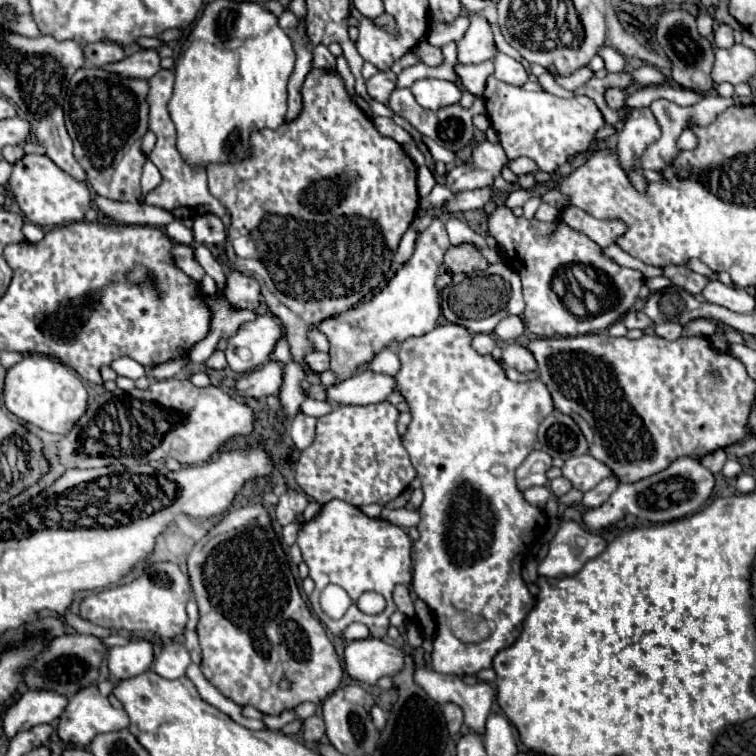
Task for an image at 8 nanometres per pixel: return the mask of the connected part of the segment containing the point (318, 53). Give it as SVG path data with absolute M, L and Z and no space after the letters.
M323 44L313 46L311 52L313 52L313 68L325 68L325 70L335 68L335 56L327 50L327 46Z

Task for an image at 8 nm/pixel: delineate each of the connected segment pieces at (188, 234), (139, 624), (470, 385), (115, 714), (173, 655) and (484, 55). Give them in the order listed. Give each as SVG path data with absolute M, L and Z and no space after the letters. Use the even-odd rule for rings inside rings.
M173 220L171 224L167 224L167 226L165 226L165 232L167 232L167 236L169 236L171 240L175 240L177 244L189 246L189 244L193 242L193 232L191 232L187 226L183 226L181 220Z
M155 562L145 572L123 586L105 588L97 594L87 596L81 602L79 616L83 620L89 620L97 626L105 628L127 628L135 632L137 636L159 636L163 640L171 640L179 634L183 634L187 624L187 612L185 604L191 598L189 578L179 570L173 562Z
M457 324L437 326L427 336L405 340L399 348L399 358L401 370L395 378L413 414L401 440L425 494L421 522L417 524L421 538L413 542L415 556L411 552L413 590L439 622L433 638L431 668L439 674L477 674L483 668L491 668L493 656L519 638L523 620L533 608L533 596L521 578L521 562L547 520L515 488L515 468L533 450L537 428L553 412L553 400L543 382L509 382L499 362L491 356L479 356L471 348L471 334ZM461 610L475 612L489 622L489 636L483 640L457 638L451 630L451 618Z
M87 686L83 690L79 690L67 704L65 712L59 718L57 724L57 734L61 738L61 742L69 748L77 746L77 748L89 748L91 740L97 734L103 732L115 732L115 730L123 730L129 726L129 716L123 710L117 710L111 706L111 702L107 698L103 698L97 690L97 686Z
M169 642L161 648L157 660L153 662L153 670L165 680L175 680L185 676L189 664L191 664L191 656L187 648L181 642Z
M473 14L469 16L469 28L465 36L457 42L459 62L461 64L477 64L483 60L491 60L495 56L493 32L485 16Z

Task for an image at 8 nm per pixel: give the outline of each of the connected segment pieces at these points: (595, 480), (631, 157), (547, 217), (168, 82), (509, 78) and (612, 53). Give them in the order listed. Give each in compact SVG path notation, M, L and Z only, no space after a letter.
M589 454L565 460L561 470L563 470L563 476L571 480L573 488L583 490L583 492L595 488L603 478L611 474L611 470L605 464L599 464L599 460L595 460Z
M637 108L629 114L617 136L617 162L639 192L647 192L647 180L641 176L641 156L649 144L659 140L659 132L653 112L649 108Z
M541 204L541 206L537 208L537 214L535 214L537 220L545 220L545 222L555 220L557 216L559 216L559 210L553 208L553 206L549 206L549 204Z
M159 70L147 82L149 82L149 94L147 94L149 130L153 130L155 136L157 136L157 144L155 144L153 152L149 154L149 160L159 168L159 172L163 176L163 182L153 192L147 194L145 202L171 212L175 218L189 218L189 210L197 210L197 208L201 212L211 212L211 214L217 214L217 216L225 216L227 208L219 200L215 200L207 190L205 168L187 164L181 158L181 154L175 146L175 126L173 126L173 120L169 118L169 112L167 112L167 102L173 94L173 72L171 70Z
M497 54L495 56L495 72L493 76L501 82L507 82L511 86L523 86L527 82L527 72L525 68L521 66L521 62L513 60L511 56L507 54Z
M603 46L603 48L599 50L599 56L605 60L607 72L623 72L623 68L625 68L625 58L623 58L617 50Z

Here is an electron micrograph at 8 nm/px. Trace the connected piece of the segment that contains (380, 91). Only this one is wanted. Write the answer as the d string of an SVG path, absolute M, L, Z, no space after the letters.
M391 70L389 72L377 72L373 78L367 80L367 92L373 100L387 106L389 96L395 90L395 82L397 82L397 76Z

